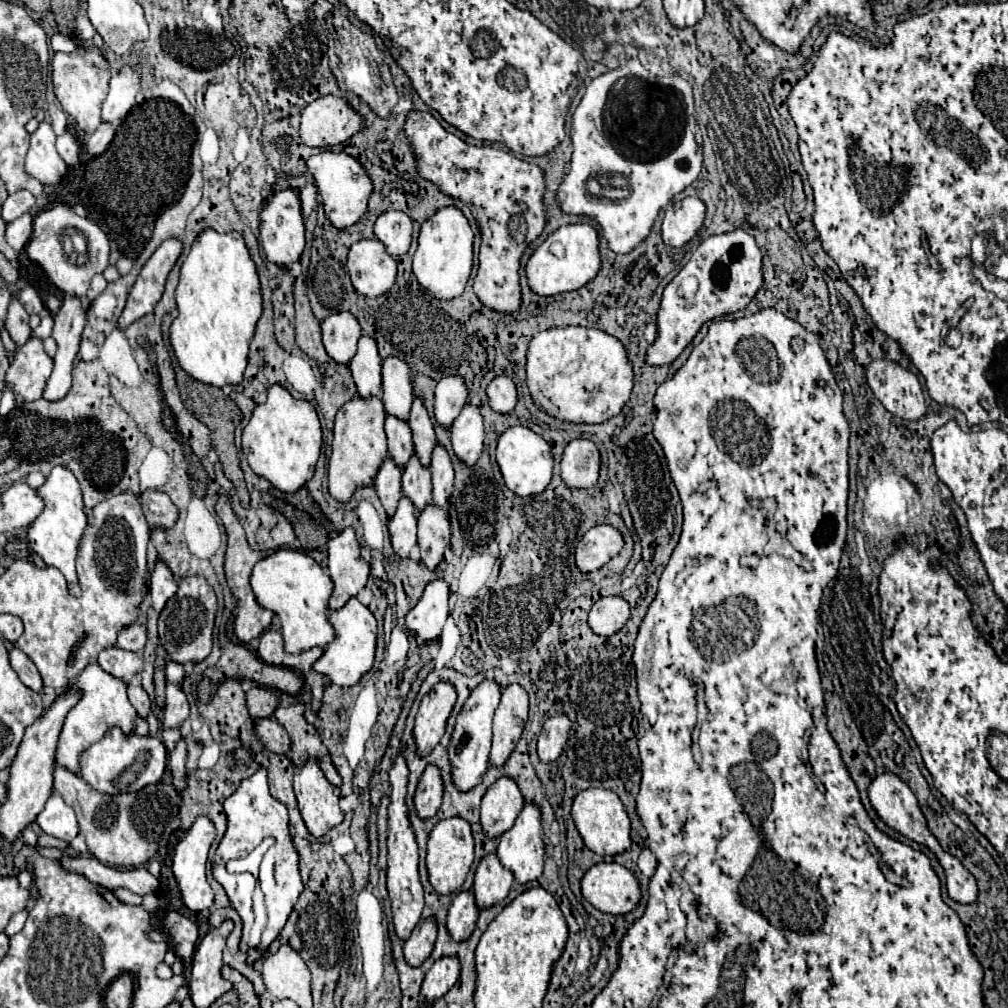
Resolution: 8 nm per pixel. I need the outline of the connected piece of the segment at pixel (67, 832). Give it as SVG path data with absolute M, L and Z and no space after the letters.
M52 793L52 797L48 799L44 811L38 815L36 821L44 833L56 839L72 841L78 835L78 821L74 809L68 807L58 793Z

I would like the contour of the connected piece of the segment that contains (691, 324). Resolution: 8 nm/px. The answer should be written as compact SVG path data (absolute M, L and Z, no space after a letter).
M744 229L712 235L700 243L682 271L666 285L658 309L658 337L648 347L650 365L670 365L696 337L698 329L716 317L742 311L762 287L762 253Z

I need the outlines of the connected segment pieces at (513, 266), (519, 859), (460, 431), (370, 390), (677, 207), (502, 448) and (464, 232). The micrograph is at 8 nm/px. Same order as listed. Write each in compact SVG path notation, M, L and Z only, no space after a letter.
M412 111L406 119L406 135L418 155L418 171L440 185L444 193L462 199L480 225L480 267L474 279L474 293L492 311L516 313L522 303L520 257L546 225L546 175L530 161L494 147L468 145L448 133L430 113Z
M524 801L524 807L520 815L516 817L512 829L500 835L500 843L496 849L502 865L510 871L514 871L514 877L520 883L528 883L532 879L538 879L542 875L542 865L544 865L544 829L542 829L542 813L538 803L534 801Z
M466 403L460 415L454 419L450 433L454 453L468 465L474 465L484 447L484 421L480 409L472 403Z
M362 335L358 341L358 351L350 361L350 371L358 387L360 397L378 395L382 389L382 357L378 345L372 337Z
M686 197L666 207L662 221L662 239L670 247L686 245L702 227L706 207L698 197Z
M516 425L506 429L500 437L498 437L498 447L496 447L496 461L498 467L502 471L504 483L506 487L520 495L520 497L528 497L528 495L538 495L542 493L550 481L552 481L552 471L554 471L554 457L552 457L552 449L550 445L544 441L544 437L540 437L538 433L534 433L528 427Z
M448 205L436 209L436 213L422 223L418 237L418 249L414 255L414 275L418 283L438 299L462 295L472 269L472 241L472 227L458 207Z

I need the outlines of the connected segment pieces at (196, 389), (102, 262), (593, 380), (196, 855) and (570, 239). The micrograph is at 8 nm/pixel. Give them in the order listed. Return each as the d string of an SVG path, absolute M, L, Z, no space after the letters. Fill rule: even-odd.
M174 365L176 369L176 377L178 377L178 389L182 393L182 401L186 405L186 409L198 417L204 425L208 425L208 429L212 431L212 437L214 437L214 447L216 447L216 453L220 457L220 463L224 467L224 475L234 483L236 487L236 493L240 497L240 503L244 509L250 507L250 493L246 489L246 483L244 483L244 473L240 469L240 457L238 457L238 449L236 449L236 443L234 443L234 431L236 427L240 425L242 421L242 411L240 407L236 405L236 401L226 395L220 387L214 387L214 385L206 385L206 383L200 383L196 379L192 379L184 369L180 369L178 365Z
M54 205L54 207L40 211L34 217L34 233L26 247L26 253L32 261L36 261L44 267L46 275L52 279L52 283L60 291L64 291L68 295L84 297L90 287L90 279L96 273L102 273L106 269L108 259L110 259L110 245L108 245L106 233L96 223L92 223L90 219L84 219L84 217L78 217L66 205ZM72 229L84 237L86 249L74 249Z
M594 327L540 331L528 345L526 381L534 403L570 423L604 423L622 413L634 387L634 371L620 339Z
M202 815L194 821L194 825L184 835L184 839L176 845L174 859L172 859L172 871L174 871L174 877L182 891L184 905L190 911L208 911L214 903L214 891L206 879L206 861L208 861L208 851L210 851L210 845L214 839L216 839L216 827L208 817Z
M570 223L548 235L548 239L532 253L526 275L528 285L538 295L558 295L566 291L574 291L590 283L602 267L600 249L598 249L598 233L590 223Z

